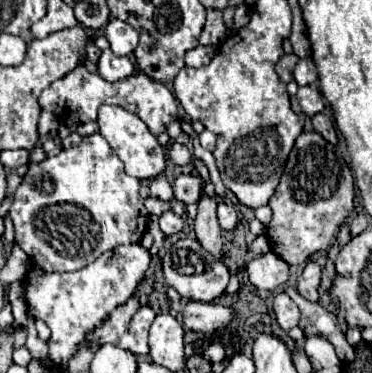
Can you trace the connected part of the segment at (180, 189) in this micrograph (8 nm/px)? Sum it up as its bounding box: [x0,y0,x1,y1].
[173,171,203,205]

